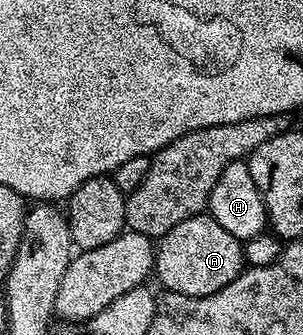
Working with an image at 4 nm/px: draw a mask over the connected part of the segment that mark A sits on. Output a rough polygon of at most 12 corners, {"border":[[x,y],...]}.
{"border":[[201,213],[159,236],[154,279],[186,297],[245,270],[244,244]]}

